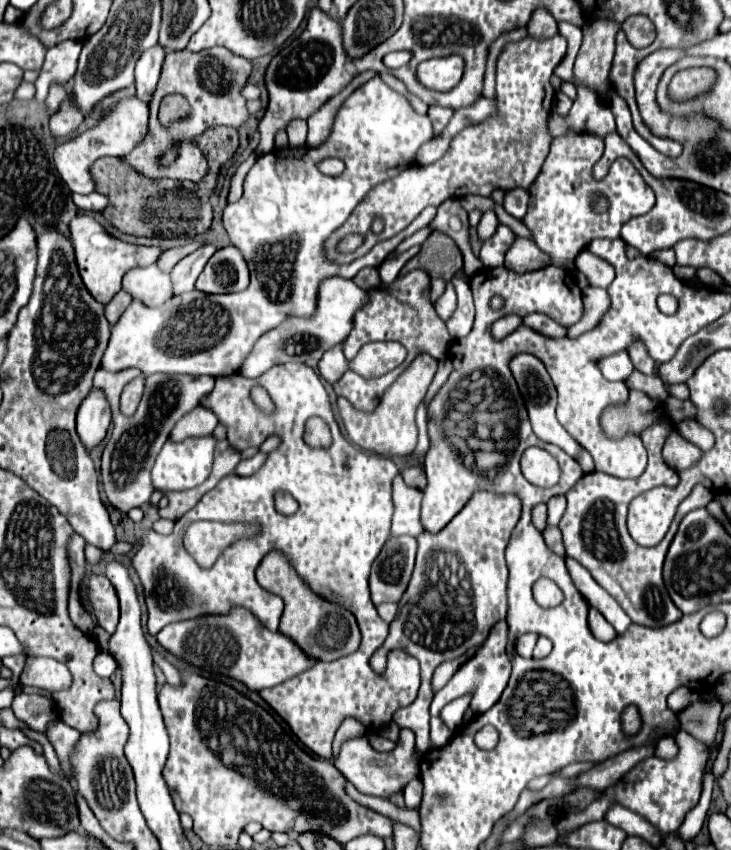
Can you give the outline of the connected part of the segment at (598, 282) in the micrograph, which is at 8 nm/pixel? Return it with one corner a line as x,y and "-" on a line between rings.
588,250
580,252
578,256
578,272
582,272
588,278
590,286
598,288
606,288
614,280
614,268

